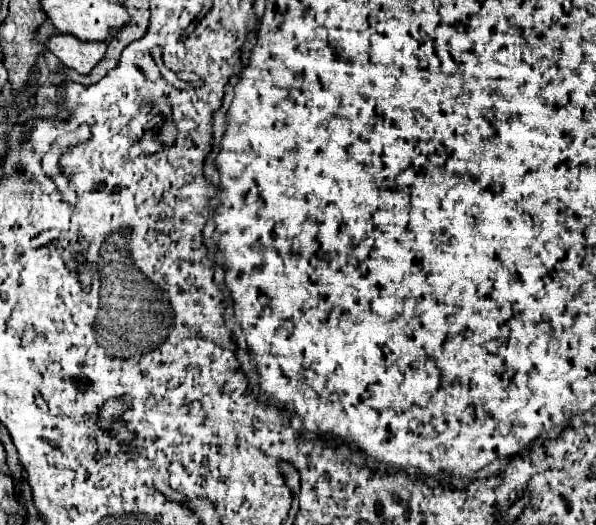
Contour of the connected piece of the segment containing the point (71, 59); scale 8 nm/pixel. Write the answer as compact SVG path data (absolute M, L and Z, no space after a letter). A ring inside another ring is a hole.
M53 34L49 38L49 50L79 74L89 74L105 56L105 48L105 42L81 42L71 34Z

